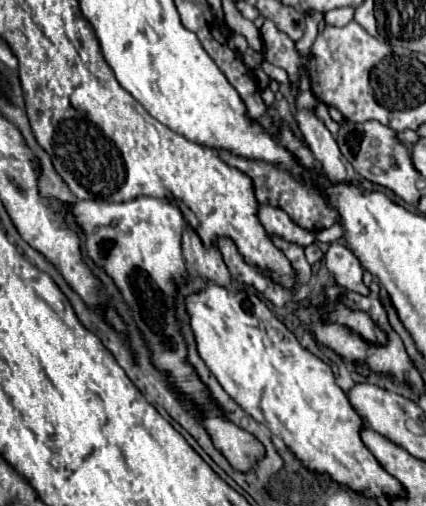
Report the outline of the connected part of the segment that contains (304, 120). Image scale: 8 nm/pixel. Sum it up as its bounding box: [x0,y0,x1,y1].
[296,92,360,184]

